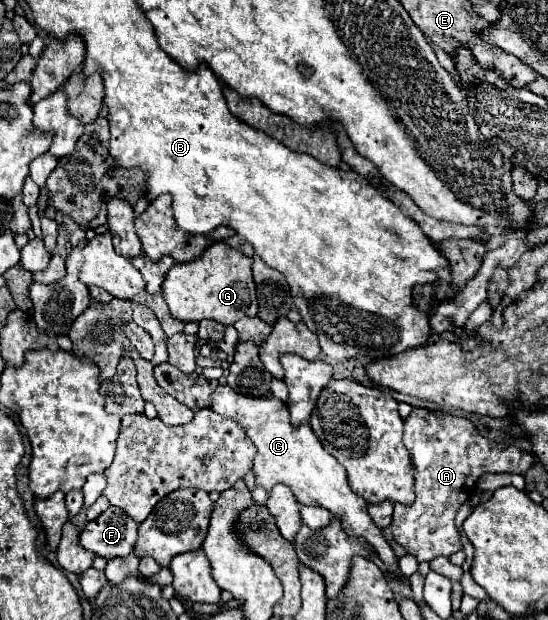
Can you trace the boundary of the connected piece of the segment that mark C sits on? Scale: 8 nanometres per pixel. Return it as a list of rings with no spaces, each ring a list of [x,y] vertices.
[[[218,385],[212,395],[212,409],[220,415],[230,415],[230,419],[240,421],[240,425],[256,445],[258,453],[254,457],[254,467],[252,467],[256,475],[256,483],[260,483],[266,489],[272,489],[276,483],[284,483],[292,489],[300,505],[318,505],[328,509],[332,515],[336,515],[342,521],[342,527],[348,535],[364,537],[376,549],[378,557],[384,561],[388,571],[392,571],[394,575],[400,573],[394,551],[386,543],[382,531],[370,519],[368,505],[364,503],[364,499],[360,499],[360,495],[356,495],[350,489],[344,467],[336,463],[336,459],[322,447],[322,443],[316,439],[308,423],[300,423],[300,427],[296,429],[290,425],[286,403],[282,403],[274,395],[248,397],[236,393],[228,385]]]

